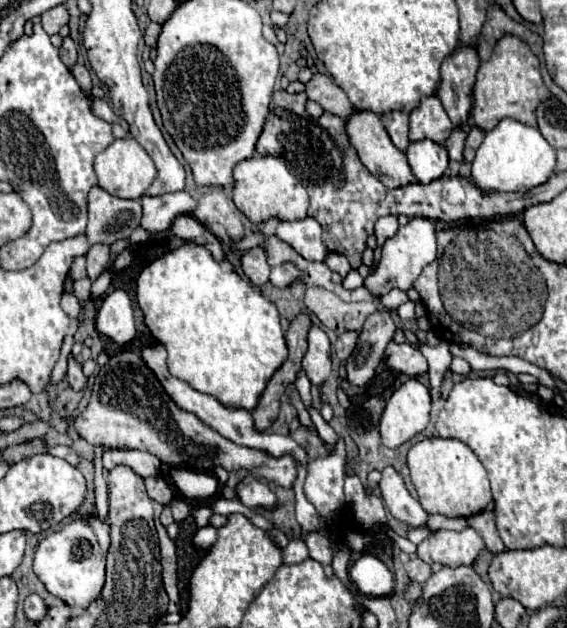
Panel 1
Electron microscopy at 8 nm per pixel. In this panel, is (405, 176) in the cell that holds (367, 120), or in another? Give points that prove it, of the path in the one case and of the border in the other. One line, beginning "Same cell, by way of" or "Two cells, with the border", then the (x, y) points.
Same cell, by way of (375, 152)

